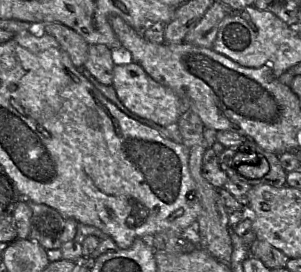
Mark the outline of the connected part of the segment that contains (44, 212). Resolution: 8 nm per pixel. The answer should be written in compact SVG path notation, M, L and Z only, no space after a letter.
M27 201L32 210L29 239L38 242L46 250L60 249L75 238L78 222L64 218L57 210L33 201Z

